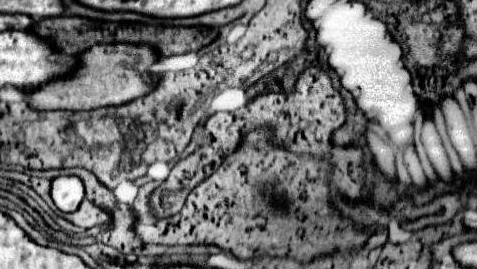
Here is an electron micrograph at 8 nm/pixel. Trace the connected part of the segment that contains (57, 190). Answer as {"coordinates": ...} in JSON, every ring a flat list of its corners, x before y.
{"coordinates":[[59,176,51,182,51,198,61,212,75,212,85,198,85,186,79,176]]}

